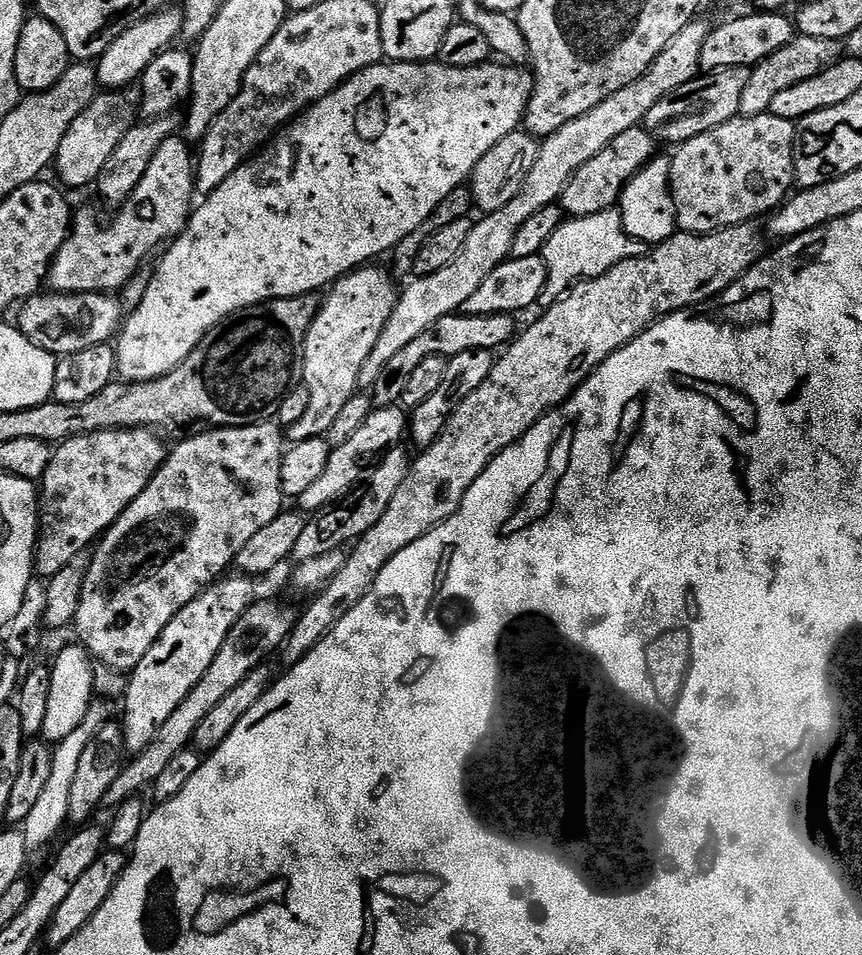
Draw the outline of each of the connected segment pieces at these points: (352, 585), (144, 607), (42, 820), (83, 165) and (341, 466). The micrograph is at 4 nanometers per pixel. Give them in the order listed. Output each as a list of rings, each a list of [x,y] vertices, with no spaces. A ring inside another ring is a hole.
[[[749,222],[724,228],[720,232],[697,234],[677,231],[675,236],[651,250],[618,262],[618,266],[606,270],[606,274],[593,280],[581,280],[554,306],[543,309],[539,313],[541,316],[496,356],[496,365],[494,370],[490,370],[486,382],[482,382],[470,398],[452,411],[452,417],[446,422],[440,437],[429,448],[423,449],[417,460],[415,457],[411,461],[402,486],[398,486],[390,506],[386,506],[386,514],[382,514],[382,518],[378,518],[378,522],[370,526],[370,530],[366,530],[366,534],[351,547],[352,554],[350,552],[345,557],[342,570],[338,570],[330,583],[311,597],[312,605],[297,615],[296,625],[282,649],[285,665],[291,666],[306,658],[306,654],[310,654],[310,650],[314,650],[318,642],[322,642],[322,638],[326,638],[326,634],[330,634],[330,630],[334,630],[334,626],[338,626],[338,622],[342,622],[342,618],[346,618],[346,614],[350,614],[350,610],[354,610],[354,606],[370,594],[378,574],[382,574],[382,566],[386,566],[394,554],[406,550],[406,546],[418,542],[418,538],[438,527],[443,520],[449,520],[459,510],[470,486],[483,474],[492,459],[525,436],[547,412],[564,403],[596,371],[598,365],[606,362],[606,358],[642,335],[659,317],[680,312],[683,308],[703,306],[723,294],[735,280],[745,276],[766,252],[764,240],[756,227],[755,223]]]
[[[265,422],[263,424],[251,424],[241,428],[218,428],[209,427],[207,430],[200,430],[197,436],[188,436],[176,449],[167,453],[164,464],[154,474],[150,486],[142,490],[142,494],[123,514],[118,517],[115,524],[111,524],[102,537],[104,552],[100,552],[90,560],[90,582],[84,585],[84,597],[80,603],[80,609],[76,615],[74,631],[80,635],[79,643],[87,648],[89,653],[95,656],[97,661],[102,660],[106,667],[117,668],[123,674],[131,673],[132,669],[146,658],[146,650],[154,646],[154,642],[170,626],[170,622],[177,614],[194,598],[198,598],[205,588],[213,582],[221,579],[229,571],[230,565],[235,561],[238,550],[262,530],[262,526],[270,526],[274,518],[278,518],[282,509],[285,507],[286,497],[282,490],[282,474],[280,473],[280,461],[283,460],[286,451],[286,436],[282,431],[281,425],[276,422]]]
[[[100,698],[93,699],[86,718],[82,718],[82,726],[78,726],[78,730],[72,731],[63,742],[55,745],[50,766],[50,779],[46,781],[46,787],[42,790],[42,795],[38,797],[34,810],[30,810],[30,815],[22,825],[25,846],[29,853],[36,854],[39,848],[46,847],[59,834],[60,827],[69,823],[70,790],[74,787],[75,776],[78,775],[78,761],[82,759],[86,746],[90,746],[90,738],[94,738],[94,734],[98,734],[98,730],[102,730],[102,726],[109,723],[109,720],[107,702]]]
[[[135,87],[104,90],[92,99],[86,110],[82,110],[82,114],[74,120],[74,126],[66,130],[66,138],[62,138],[62,146],[58,146],[54,161],[54,172],[60,175],[59,183],[65,189],[84,188],[87,184],[95,185],[99,181],[106,162],[110,162],[110,156],[114,150],[118,150],[122,138],[126,138],[132,125],[137,123],[141,100]]]
[[[373,407],[370,418],[352,435],[345,444],[332,450],[330,462],[326,462],[326,470],[322,470],[314,482],[298,497],[298,508],[301,513],[315,514],[321,512],[326,506],[337,504],[343,500],[372,469],[378,467],[382,458],[390,454],[390,450],[401,447],[403,438],[410,428],[410,416],[403,407],[391,408]]]

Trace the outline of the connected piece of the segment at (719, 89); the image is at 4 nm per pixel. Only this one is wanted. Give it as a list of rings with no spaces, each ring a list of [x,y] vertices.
[[[719,68],[713,72],[697,74],[690,82],[686,82],[669,96],[664,96],[646,114],[643,127],[657,141],[664,140],[671,146],[679,146],[703,132],[714,130],[740,115],[742,94],[746,91],[746,82],[750,82],[752,68]]]

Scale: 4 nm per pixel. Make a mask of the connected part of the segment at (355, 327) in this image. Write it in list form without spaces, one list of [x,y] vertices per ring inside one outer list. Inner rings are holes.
[[[361,266],[355,272],[340,277],[331,285],[327,293],[329,296],[323,297],[320,313],[308,331],[304,347],[302,382],[306,390],[310,390],[310,410],[306,410],[294,426],[286,429],[287,439],[292,444],[327,434],[338,419],[342,406],[357,395],[356,383],[360,380],[360,371],[366,368],[398,299],[393,273],[372,267],[376,266]]]

